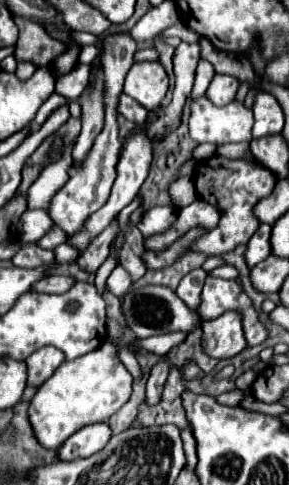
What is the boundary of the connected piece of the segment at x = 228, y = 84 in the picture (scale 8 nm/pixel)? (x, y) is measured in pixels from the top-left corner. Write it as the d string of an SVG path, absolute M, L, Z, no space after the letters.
M217 73L217 75L213 77L213 81L209 83L205 97L207 97L213 105L223 107L223 105L227 105L229 101L235 99L237 89L239 89L239 81L237 81L235 77L219 75L219 73Z

